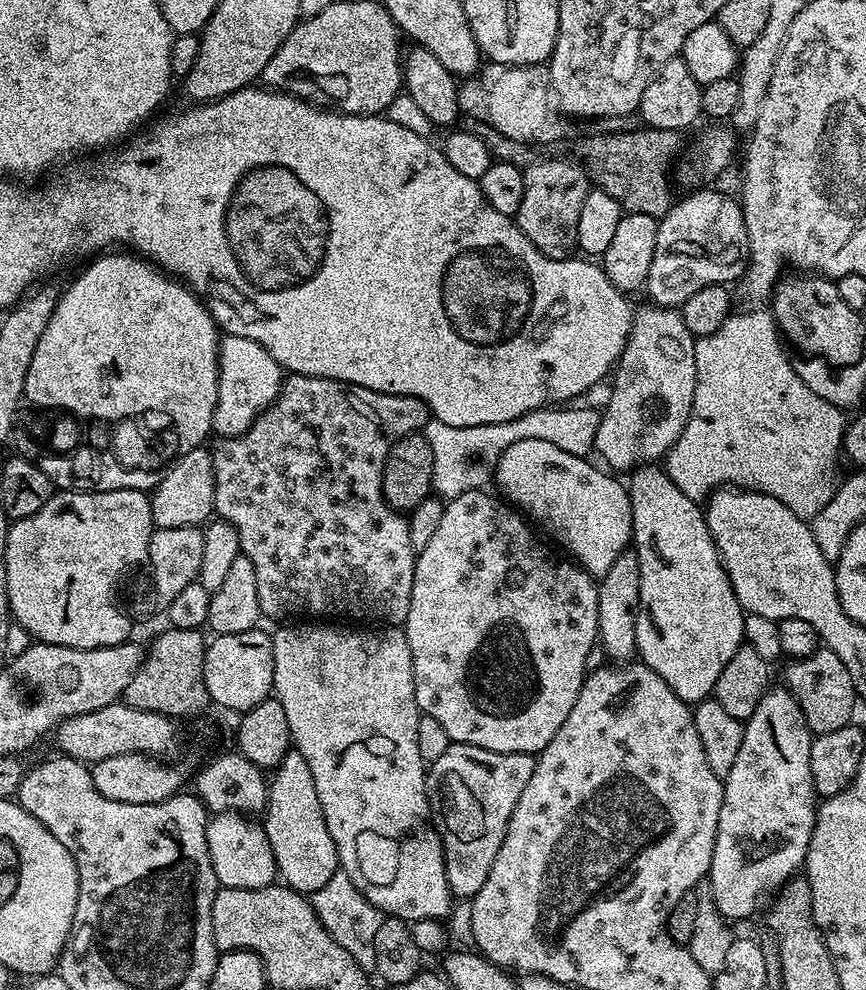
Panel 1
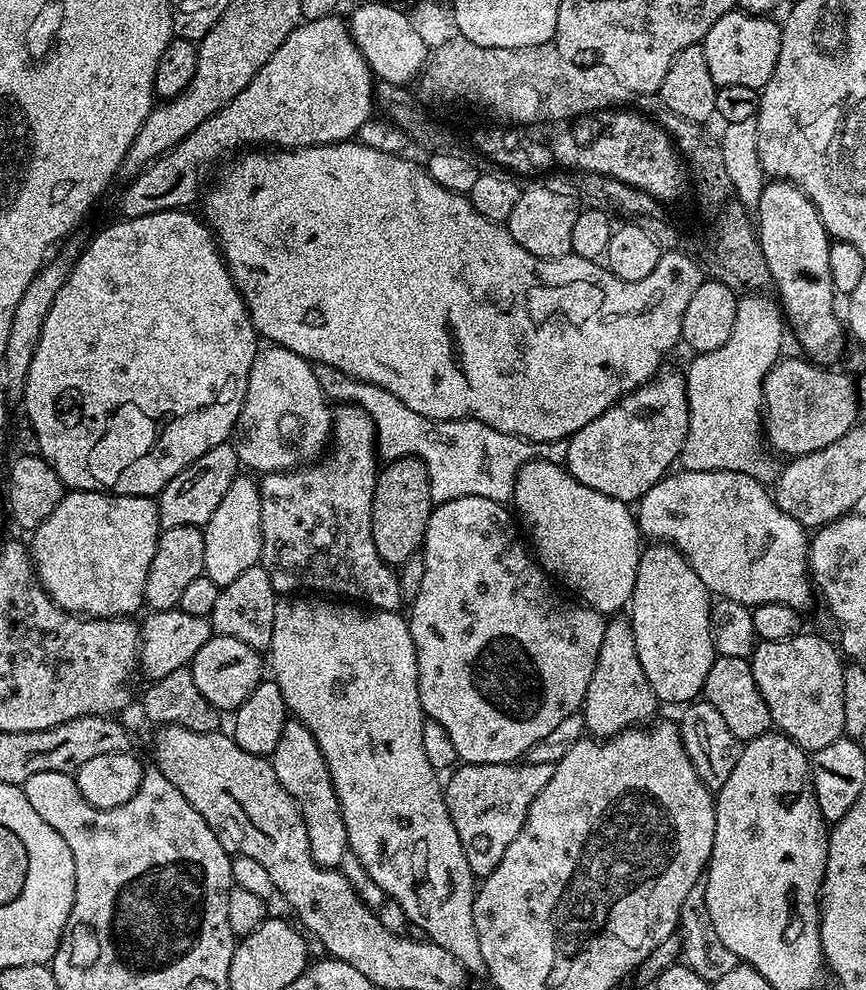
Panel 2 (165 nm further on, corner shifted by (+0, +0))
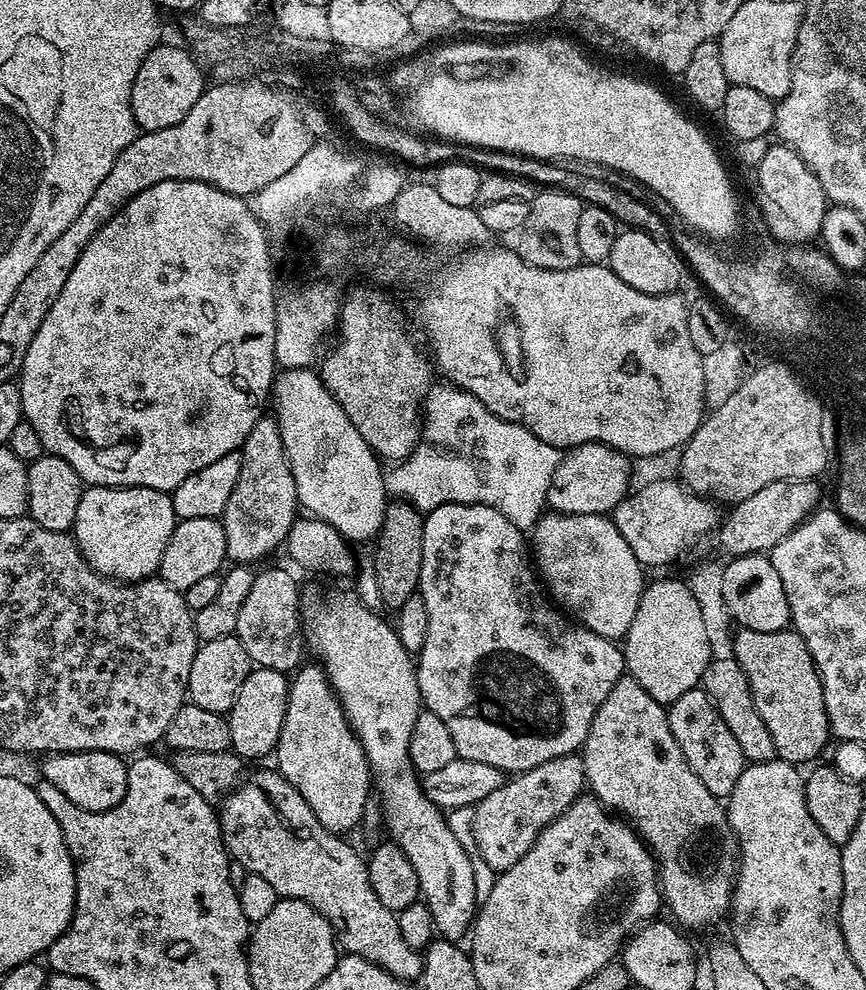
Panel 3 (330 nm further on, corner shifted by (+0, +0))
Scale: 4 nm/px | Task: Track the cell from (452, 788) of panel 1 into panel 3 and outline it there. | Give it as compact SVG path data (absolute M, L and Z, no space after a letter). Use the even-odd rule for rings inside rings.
M573 754L550 758L550 762L542 762L530 770L513 775L498 790L491 791L486 798L482 798L474 806L472 837L476 843L475 851L480 852L485 866L493 868L493 873L496 874L505 872L510 866L514 866L514 862L518 862L518 858L522 858L522 854L526 854L526 850L530 850L530 846L536 841L541 830L554 818L562 815L583 793L580 791L585 791L585 788L584 761L579 755Z

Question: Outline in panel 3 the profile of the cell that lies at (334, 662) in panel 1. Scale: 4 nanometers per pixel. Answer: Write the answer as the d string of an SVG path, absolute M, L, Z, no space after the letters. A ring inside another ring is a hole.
M307 588L302 592L303 604L300 610L300 619L302 621L302 636L308 639L308 648L317 656L319 663L322 665L323 672L332 686L332 691L336 693L337 700L344 711L344 717L348 720L348 725L352 731L356 733L357 739L360 740L362 750L368 759L368 771L370 773L371 783L374 790L381 796L381 810L383 812L383 827L386 829L387 835L390 834L391 843L400 848L402 854L410 860L410 866L414 868L414 874L417 875L418 886L420 887L420 895L429 912L432 915L435 924L435 931L439 933L443 939L453 942L460 942L469 935L472 927L472 921L478 911L478 896L476 900L476 872L472 869L472 860L469 849L464 848L458 842L458 838L454 838L454 830L450 830L445 813L442 809L427 797L424 793L424 785L421 777L418 775L416 768L410 762L410 734L414 731L414 718L418 718L418 714L422 711L422 701L420 691L418 690L418 682L416 681L416 664L414 663L413 653L408 652L407 648L402 646L399 641L399 635L395 627L390 623L387 624L382 617L376 612L371 612L362 601L356 596L351 596L348 592L343 592L340 588Z

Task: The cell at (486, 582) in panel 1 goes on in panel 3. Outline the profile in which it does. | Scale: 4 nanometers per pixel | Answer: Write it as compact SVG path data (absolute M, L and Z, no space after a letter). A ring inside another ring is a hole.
M443 504L433 512L427 513L423 519L424 537L418 593L425 600L427 629L425 644L418 653L416 664L416 681L423 707L438 714L438 718L446 722L450 735L454 738L457 757L496 766L507 774L519 774L542 762L550 762L550 758L579 753L583 749L584 740L588 737L590 722L598 706L606 702L606 694L610 694L610 690L614 690L621 676L625 675L621 645L615 640L608 640L602 634L594 634L583 624L565 615L549 599L538 579L537 569L530 559L530 548L526 543L525 533L518 526L514 526L514 522L510 522L510 518L503 516L497 508L485 504Z

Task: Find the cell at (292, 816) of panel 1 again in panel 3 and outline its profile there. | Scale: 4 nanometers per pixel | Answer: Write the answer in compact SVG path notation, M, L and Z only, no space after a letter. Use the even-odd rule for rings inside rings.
M301 667L291 677L286 718L274 753L275 767L306 798L306 806L314 810L314 818L328 832L348 834L360 822L370 793L368 759L323 669L315 667Z

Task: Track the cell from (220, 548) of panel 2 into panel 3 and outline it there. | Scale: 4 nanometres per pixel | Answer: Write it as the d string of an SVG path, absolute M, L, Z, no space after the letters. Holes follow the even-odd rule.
M271 415L261 416L260 421L250 430L244 447L240 452L242 470L238 474L238 482L234 482L234 494L230 494L230 502L226 502L222 523L226 530L226 550L228 560L240 566L255 565L255 560L268 556L276 547L283 545L288 538L292 523L298 518L298 501L294 474L290 474L288 460L284 457L284 447L280 441L280 431Z

